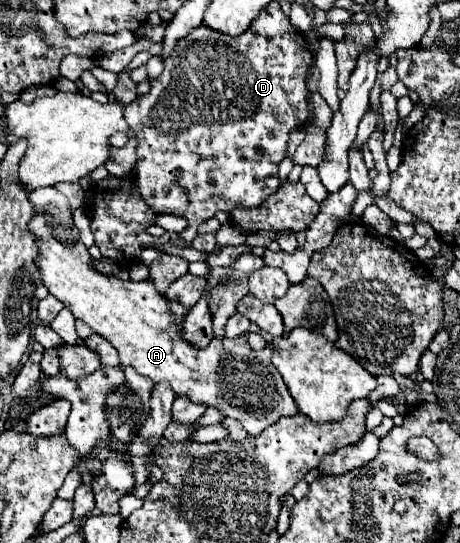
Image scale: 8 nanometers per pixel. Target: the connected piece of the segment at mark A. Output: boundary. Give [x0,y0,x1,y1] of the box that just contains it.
[30,187,298,435]

